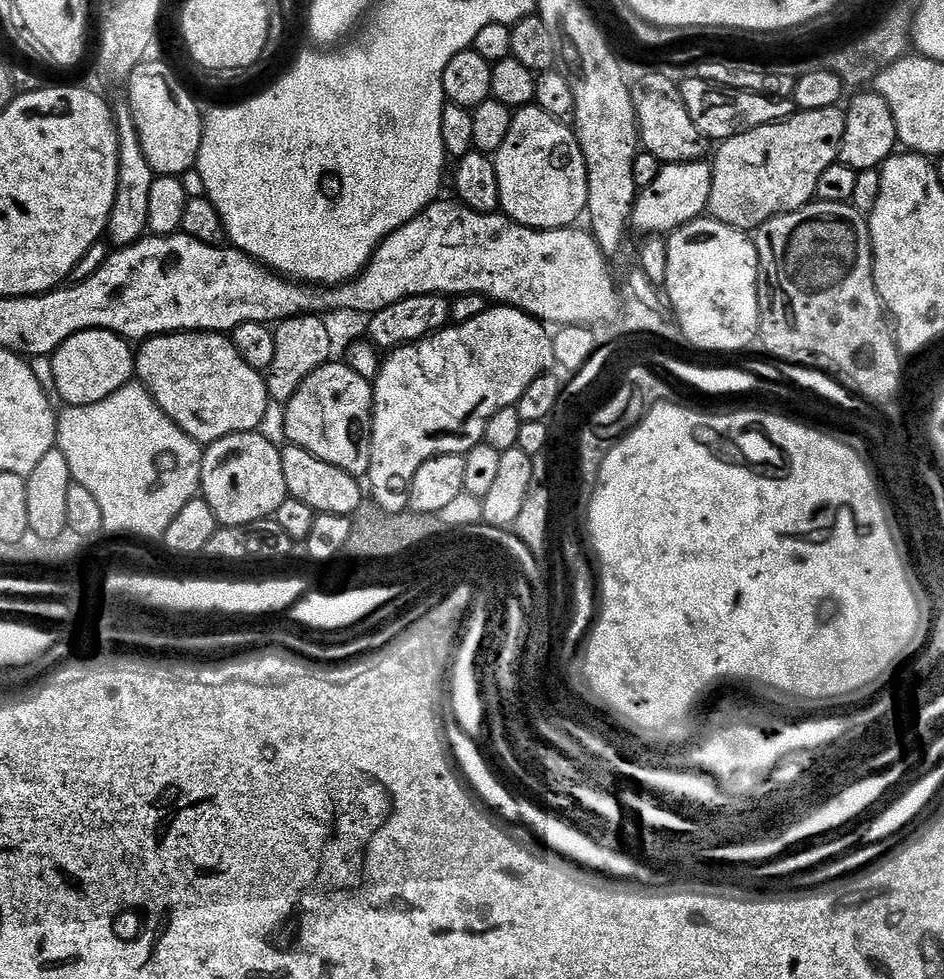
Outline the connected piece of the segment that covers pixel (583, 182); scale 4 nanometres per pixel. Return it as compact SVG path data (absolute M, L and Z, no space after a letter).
M535 106L515 109L506 142L494 153L498 174L499 211L527 228L571 228L585 215L588 206L588 175L576 133L563 120L555 120Z

